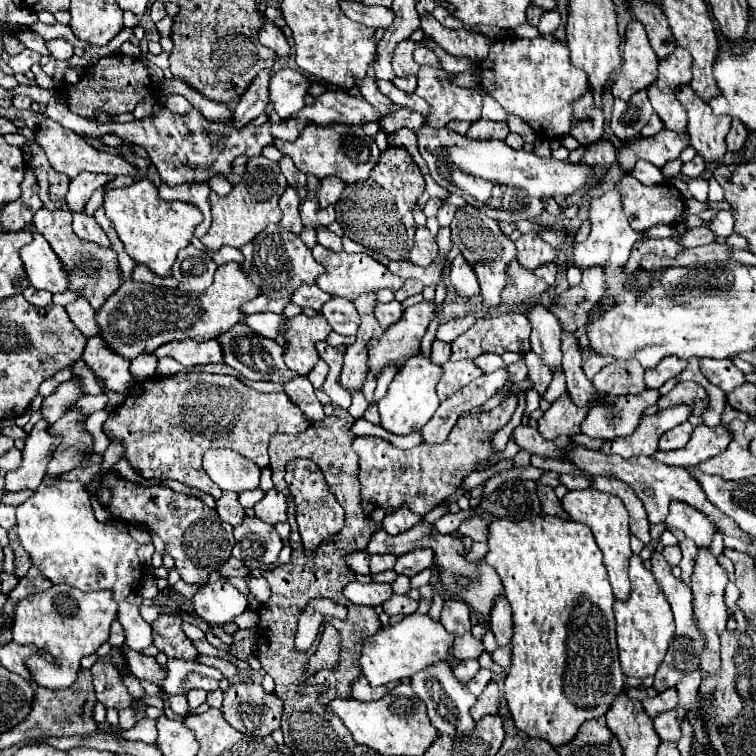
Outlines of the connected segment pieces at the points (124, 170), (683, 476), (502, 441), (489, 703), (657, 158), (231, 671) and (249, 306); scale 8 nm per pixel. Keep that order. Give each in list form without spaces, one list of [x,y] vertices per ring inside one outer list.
[[[19,110],[19,114],[21,114],[21,120],[27,124],[27,128],[31,128],[35,132],[35,142],[45,150],[45,154],[49,158],[49,164],[57,172],[67,174],[69,178],[75,178],[79,172],[95,172],[95,174],[107,174],[107,176],[117,176],[117,174],[135,176],[137,174],[137,168],[131,162],[127,162],[125,158],[121,158],[119,154],[109,154],[109,152],[95,150],[79,134],[73,134],[71,130],[63,128],[55,120],[47,118],[45,114],[37,114],[33,110]]]
[[[571,442],[561,460],[565,462],[571,462],[575,464],[579,470],[587,472],[587,474],[593,474],[593,476],[609,476],[609,478],[619,478],[623,482],[627,482],[633,492],[637,494],[637,498],[643,502],[645,510],[647,510],[647,516],[649,516],[649,522],[651,524],[659,524],[665,520],[667,516],[667,508],[669,508],[669,500],[683,500],[683,502],[689,502],[691,506],[695,506],[697,510],[703,510],[705,514],[711,514],[711,520],[715,522],[715,526],[727,534],[727,536],[737,536],[743,540],[747,540],[747,534],[739,530],[739,526],[735,526],[735,522],[731,522],[731,518],[727,518],[725,514],[719,514],[719,510],[715,510],[715,506],[711,506],[711,502],[707,500],[705,492],[699,488],[699,482],[695,482],[695,478],[691,478],[691,474],[681,468],[681,466],[667,466],[651,456],[639,456],[639,458],[619,458],[619,456],[607,456],[603,452],[595,452],[595,450],[589,450],[585,446],[579,446],[575,442]]]
[[[519,394],[517,398],[521,400],[521,408],[519,408],[519,410],[515,410],[509,423],[497,431],[493,437],[492,445],[498,451],[503,451],[505,449],[513,430],[517,426],[521,425],[523,412],[525,412],[525,394]]]
[[[489,682],[487,688],[481,692],[481,696],[477,698],[477,704],[471,708],[471,716],[475,720],[481,720],[483,716],[489,716],[489,714],[497,714],[499,712],[499,704],[501,704],[501,698],[499,698],[499,686],[495,682]]]
[[[661,130],[657,136],[635,138],[631,146],[623,146],[619,152],[619,164],[625,172],[631,170],[637,160],[649,160],[651,164],[663,168],[669,160],[679,158],[687,146],[687,132]]]
[[[199,654],[195,660],[197,660],[199,664],[205,664],[205,666],[211,666],[211,668],[221,670],[225,678],[233,678],[233,676],[237,674],[237,668],[235,668],[235,666],[233,666],[229,660],[223,660],[223,658],[209,658],[209,656]]]
[[[261,294],[257,300],[245,302],[243,312],[249,316],[253,312],[275,312],[275,314],[283,314],[283,308],[289,304],[289,298],[281,298],[281,300],[271,300],[269,296]]]

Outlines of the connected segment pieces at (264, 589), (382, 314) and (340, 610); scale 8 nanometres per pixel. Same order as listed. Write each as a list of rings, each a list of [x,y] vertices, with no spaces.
[[[253,576],[249,580],[249,590],[261,600],[261,602],[267,602],[269,598],[269,586],[267,586],[267,580],[263,576]]]
[[[395,300],[375,306],[375,316],[383,328],[389,328],[391,324],[395,324],[401,318],[401,314],[403,314],[403,304]]]
[[[315,598],[311,600],[305,610],[301,612],[299,616],[299,624],[297,624],[297,634],[295,634],[295,648],[301,650],[301,652],[307,652],[317,634],[319,634],[319,628],[321,624],[329,618],[329,616],[335,616],[335,618],[341,618],[345,620],[347,616],[347,608],[339,602],[333,602],[331,598]]]

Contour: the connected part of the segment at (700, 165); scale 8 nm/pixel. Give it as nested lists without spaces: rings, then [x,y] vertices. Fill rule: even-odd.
[[[697,154],[691,162],[683,164],[681,172],[683,172],[687,178],[699,178],[699,176],[705,172],[705,160],[703,160],[703,156]]]

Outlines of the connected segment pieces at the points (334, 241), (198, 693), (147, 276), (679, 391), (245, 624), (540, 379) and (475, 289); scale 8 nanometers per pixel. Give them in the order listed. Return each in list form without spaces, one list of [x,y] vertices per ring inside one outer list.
[[[317,226],[317,242],[333,252],[341,250],[341,238],[337,234],[333,234],[331,230],[327,230],[325,226]]]
[[[191,690],[191,692],[187,692],[187,702],[189,702],[189,714],[195,710],[195,708],[199,708],[201,704],[206,702],[207,692],[204,690]]]
[[[137,264],[135,270],[133,270],[133,280],[139,280],[139,282],[147,282],[147,284],[157,284],[157,286],[177,286],[177,282],[173,278],[161,278],[157,274],[153,274],[147,266],[143,264]]]
[[[679,382],[669,394],[665,394],[657,400],[659,410],[665,410],[675,404],[689,404],[689,406],[693,406],[693,414],[701,416],[705,412],[705,408],[709,406],[707,392],[703,386],[699,386],[695,382]]]
[[[247,609],[243,614],[235,618],[234,622],[239,629],[255,629],[259,624],[259,615],[257,612]]]
[[[529,350],[525,354],[525,364],[529,368],[529,380],[533,382],[533,388],[543,394],[551,382],[551,368],[543,362],[543,358],[539,358],[539,354],[535,354],[533,350]]]
[[[461,254],[451,262],[449,276],[451,276],[451,284],[461,296],[471,298],[479,294],[479,280],[475,276],[475,270],[471,268],[471,264],[467,264],[467,260]]]

